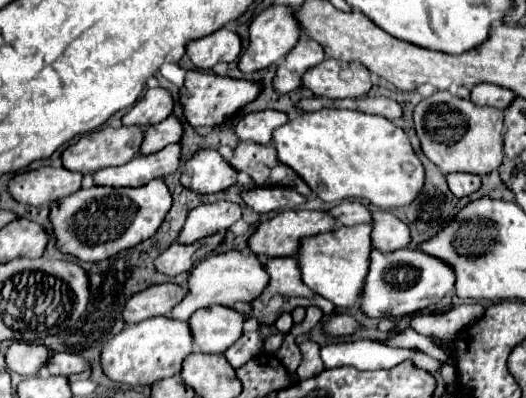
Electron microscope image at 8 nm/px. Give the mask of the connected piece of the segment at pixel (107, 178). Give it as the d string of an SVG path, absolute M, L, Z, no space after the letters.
M171 144L151 156L135 156L131 162L95 172L95 184L101 186L143 186L153 178L163 178L179 168L181 146Z

